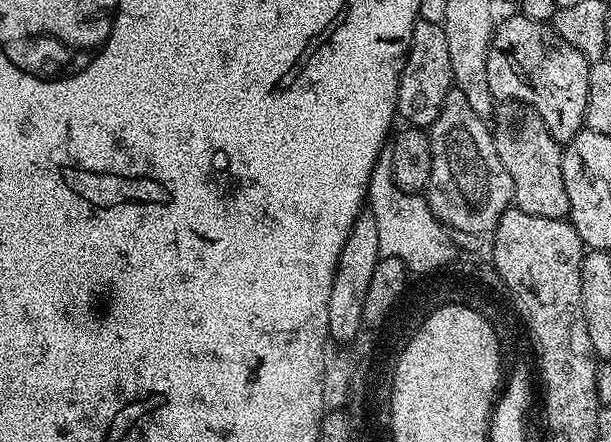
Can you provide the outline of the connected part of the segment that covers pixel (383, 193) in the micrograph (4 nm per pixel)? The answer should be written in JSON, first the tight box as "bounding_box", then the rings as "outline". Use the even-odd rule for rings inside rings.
{"bounding_box":[367,145,458,269],"outline":[[[385,145],[380,150],[368,182],[367,202],[370,204],[370,214],[378,227],[384,227],[384,240],[380,243],[386,245],[380,245],[380,249],[386,249],[386,255],[390,257],[414,261],[414,265],[420,269],[442,266],[448,255],[458,253],[458,248],[452,243],[449,228],[436,218],[423,194],[411,195],[394,185],[394,173],[390,169],[393,153],[391,145]]]}

